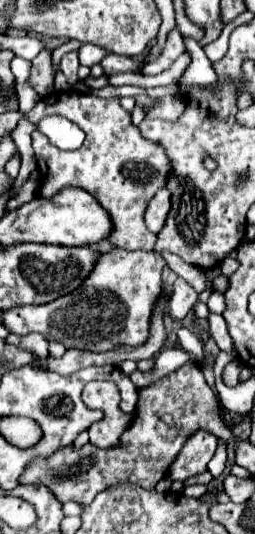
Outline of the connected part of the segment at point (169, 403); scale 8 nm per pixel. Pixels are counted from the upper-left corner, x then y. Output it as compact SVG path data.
M189 361L157 383L139 389L137 413L131 427L121 436L119 449L97 449L91 443L81 449L75 449L73 445L61 447L49 457L31 459L19 477L19 483L45 485L61 503L75 501L81 505L91 503L99 491L117 483L135 483L143 489L153 489L155 483L167 475L171 461L177 457L187 437L197 429L219 431L219 439L225 441L238 439L225 427L217 399L205 383L201 367Z

